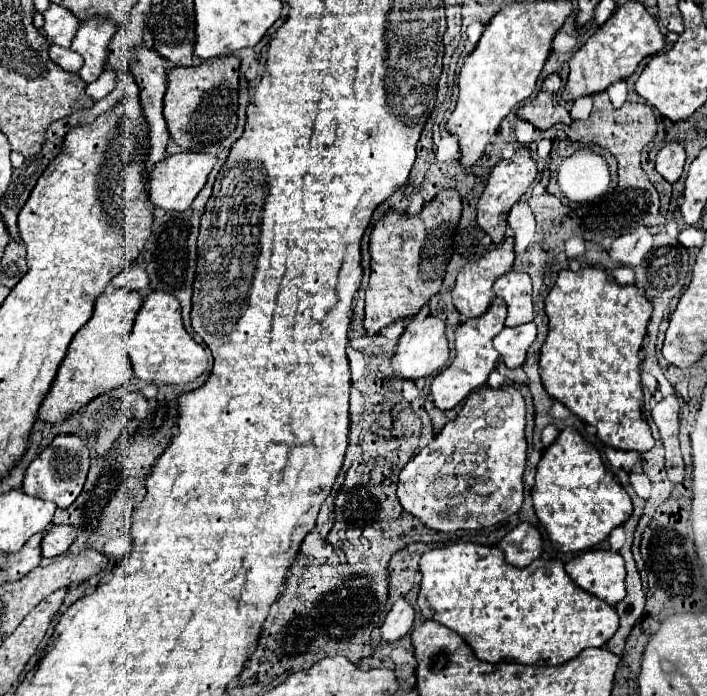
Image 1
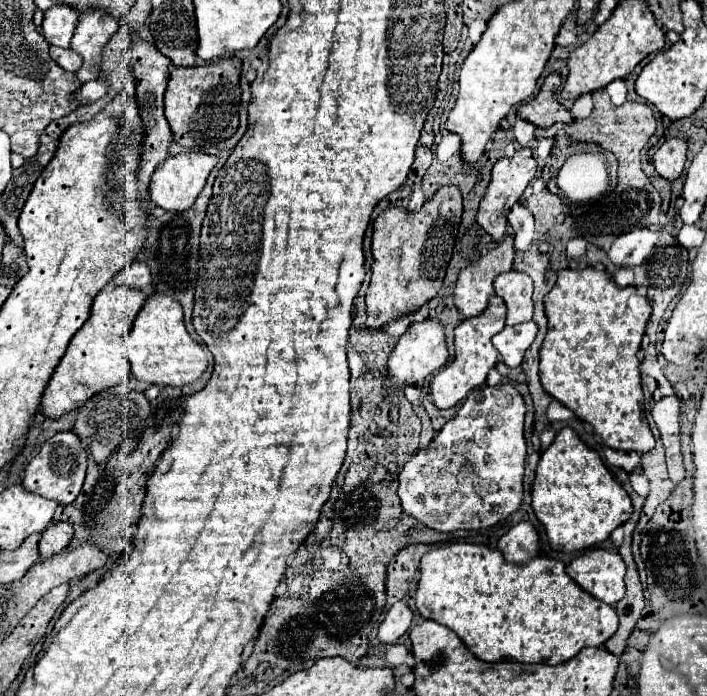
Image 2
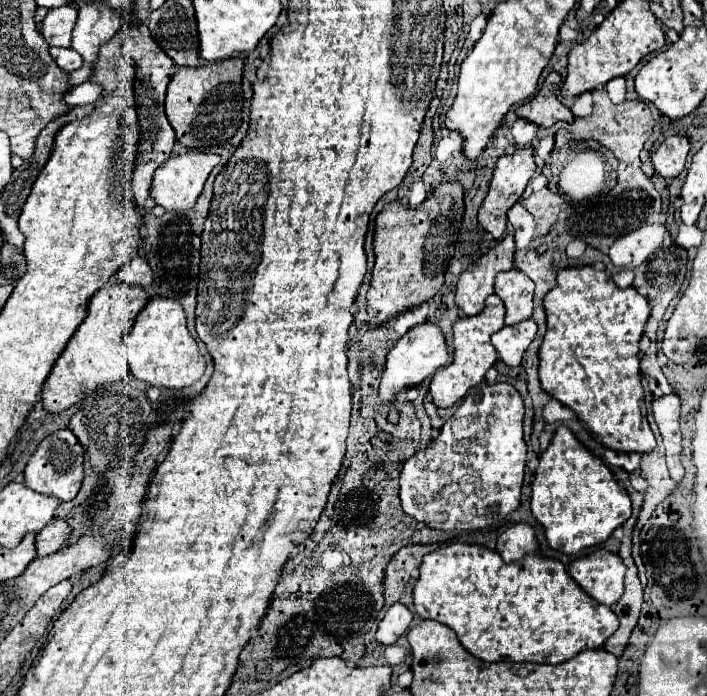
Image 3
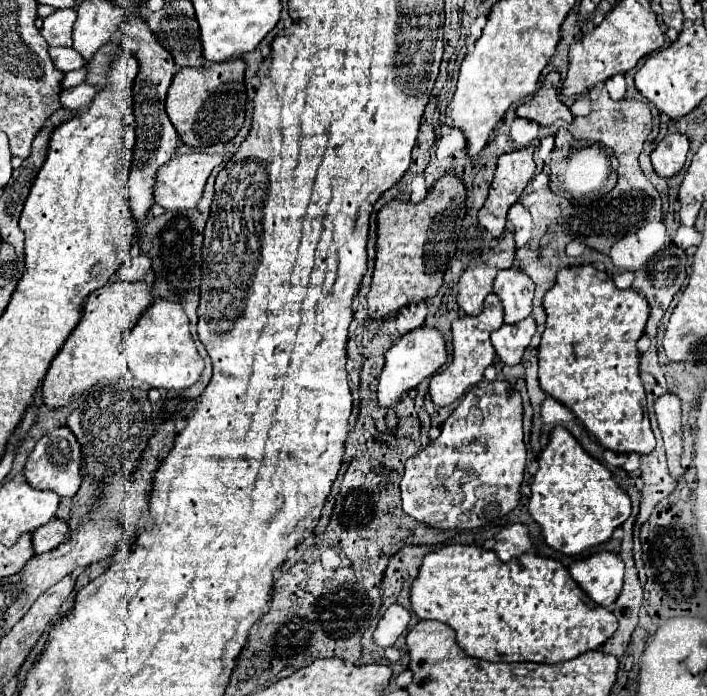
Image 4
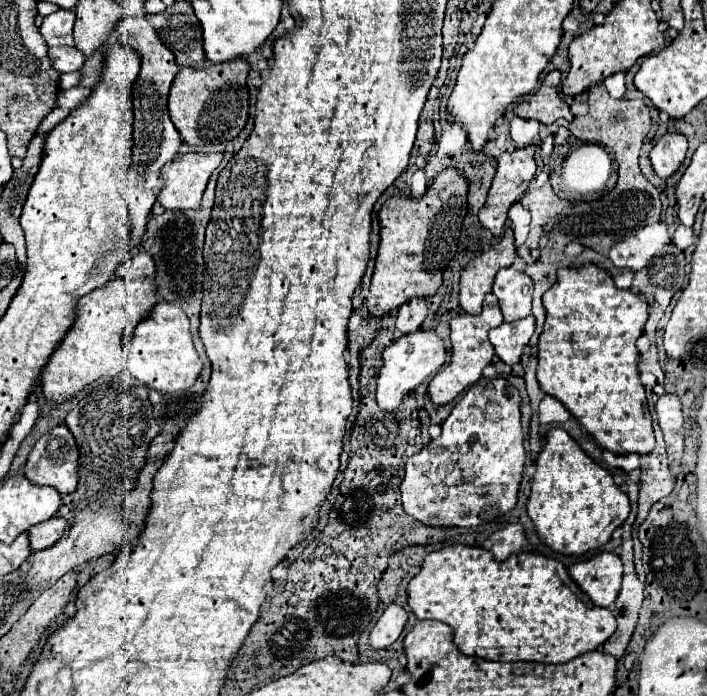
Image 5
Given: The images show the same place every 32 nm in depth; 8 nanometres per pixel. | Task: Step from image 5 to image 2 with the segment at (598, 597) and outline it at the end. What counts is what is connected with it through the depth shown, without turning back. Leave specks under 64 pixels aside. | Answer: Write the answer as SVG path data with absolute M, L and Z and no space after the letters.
M588 550L566 566L568 576L594 598L614 606L624 598L626 566L622 556L612 550Z

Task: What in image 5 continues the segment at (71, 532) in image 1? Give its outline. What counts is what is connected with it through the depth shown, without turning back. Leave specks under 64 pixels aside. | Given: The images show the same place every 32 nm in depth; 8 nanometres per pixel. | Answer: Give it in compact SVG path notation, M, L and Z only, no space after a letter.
M54 516L54 518L38 524L34 530L28 532L32 550L36 552L36 550L46 550L46 548L54 546L62 538L66 528L68 528L68 522L60 516Z

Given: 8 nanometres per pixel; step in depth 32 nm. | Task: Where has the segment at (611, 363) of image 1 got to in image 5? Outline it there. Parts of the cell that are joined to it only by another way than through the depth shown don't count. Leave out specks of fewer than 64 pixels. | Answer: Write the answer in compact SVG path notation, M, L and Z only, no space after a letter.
M594 264L560 268L556 284L542 300L546 324L538 342L540 388L560 400L602 448L614 454L654 450L636 350L636 340L648 320L648 302L632 290L616 288L608 272Z

